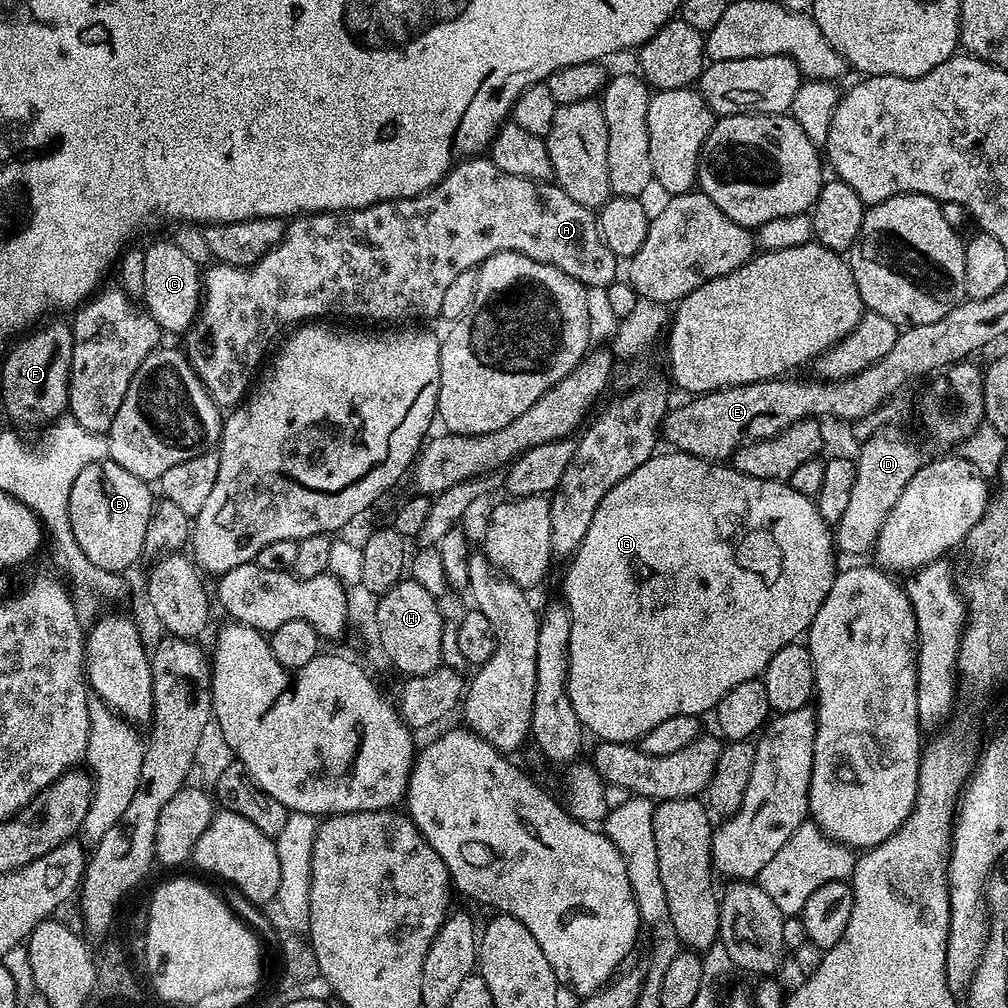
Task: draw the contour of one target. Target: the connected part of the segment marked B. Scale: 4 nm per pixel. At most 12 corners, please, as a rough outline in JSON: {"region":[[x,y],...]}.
{"region":[[99,460],[70,490],[82,554],[127,573],[144,554],[149,481]]}

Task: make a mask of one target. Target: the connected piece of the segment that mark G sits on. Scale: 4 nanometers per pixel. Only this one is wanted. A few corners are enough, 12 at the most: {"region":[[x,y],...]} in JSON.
{"region":[[685,452],[567,561],[600,742],[703,717],[838,571],[813,497]]}

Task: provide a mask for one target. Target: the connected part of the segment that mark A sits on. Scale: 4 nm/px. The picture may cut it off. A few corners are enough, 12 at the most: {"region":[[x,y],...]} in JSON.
{"region":[[465,158],[295,217],[203,273],[186,355],[221,409],[293,326],[439,317],[499,252],[617,279],[597,213]]}

